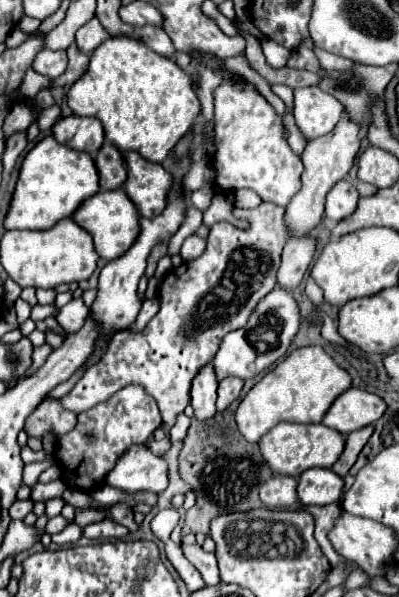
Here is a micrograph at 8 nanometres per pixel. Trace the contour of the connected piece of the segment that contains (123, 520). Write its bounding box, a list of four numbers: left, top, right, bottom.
[109,503,139,532]

